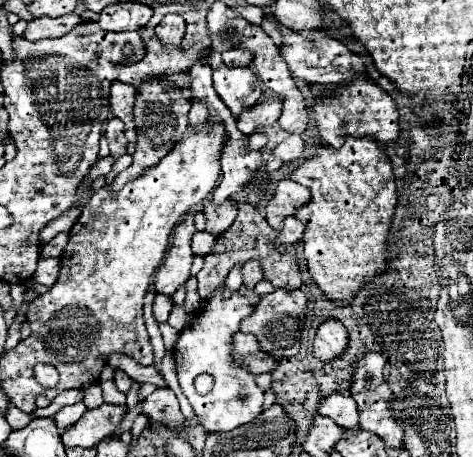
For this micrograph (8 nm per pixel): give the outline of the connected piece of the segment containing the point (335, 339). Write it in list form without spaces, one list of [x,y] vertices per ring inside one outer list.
[[[323,320],[317,328],[315,340],[313,340],[313,356],[317,360],[329,362],[335,356],[339,356],[349,344],[349,336],[345,326],[339,320]]]

